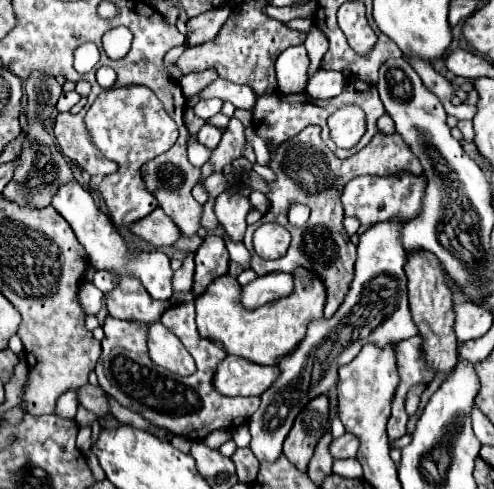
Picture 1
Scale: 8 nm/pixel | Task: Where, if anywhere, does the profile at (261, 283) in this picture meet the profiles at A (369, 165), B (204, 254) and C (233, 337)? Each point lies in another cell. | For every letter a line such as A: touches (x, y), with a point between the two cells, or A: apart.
A: touches (272, 272)
B: apart
C: touches (269, 301)

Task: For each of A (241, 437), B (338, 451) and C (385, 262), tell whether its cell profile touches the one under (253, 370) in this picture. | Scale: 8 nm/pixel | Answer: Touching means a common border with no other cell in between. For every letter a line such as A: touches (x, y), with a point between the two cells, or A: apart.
A: apart
B: apart
C: touches (272, 382)

